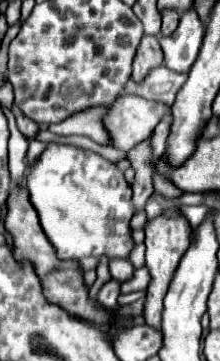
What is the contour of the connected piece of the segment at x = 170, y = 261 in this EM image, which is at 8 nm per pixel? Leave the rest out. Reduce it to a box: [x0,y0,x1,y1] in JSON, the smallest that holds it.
[143,214,189,330]

